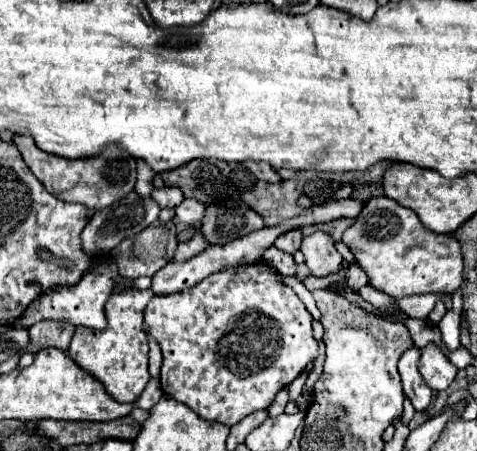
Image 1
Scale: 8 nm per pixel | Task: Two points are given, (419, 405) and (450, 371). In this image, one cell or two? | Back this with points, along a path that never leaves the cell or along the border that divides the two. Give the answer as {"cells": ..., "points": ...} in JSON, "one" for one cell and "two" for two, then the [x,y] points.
{"cells":"two","points":[[421,348],[418,369],[428,387],[433,389],[433,391]]}

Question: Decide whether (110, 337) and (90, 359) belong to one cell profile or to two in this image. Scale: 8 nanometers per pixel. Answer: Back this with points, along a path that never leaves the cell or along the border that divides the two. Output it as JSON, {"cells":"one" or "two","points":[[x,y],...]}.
{"cells":"one","points":[[96,362]]}

